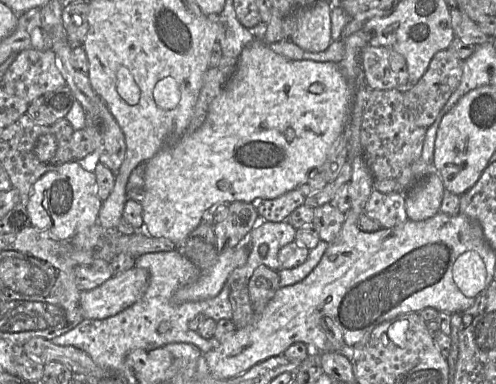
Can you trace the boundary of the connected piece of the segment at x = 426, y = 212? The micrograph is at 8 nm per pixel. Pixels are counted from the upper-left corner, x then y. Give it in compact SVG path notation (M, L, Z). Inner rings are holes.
M433 172L416 182L405 192L407 217L412 221L423 221L440 211L445 187L440 175Z

